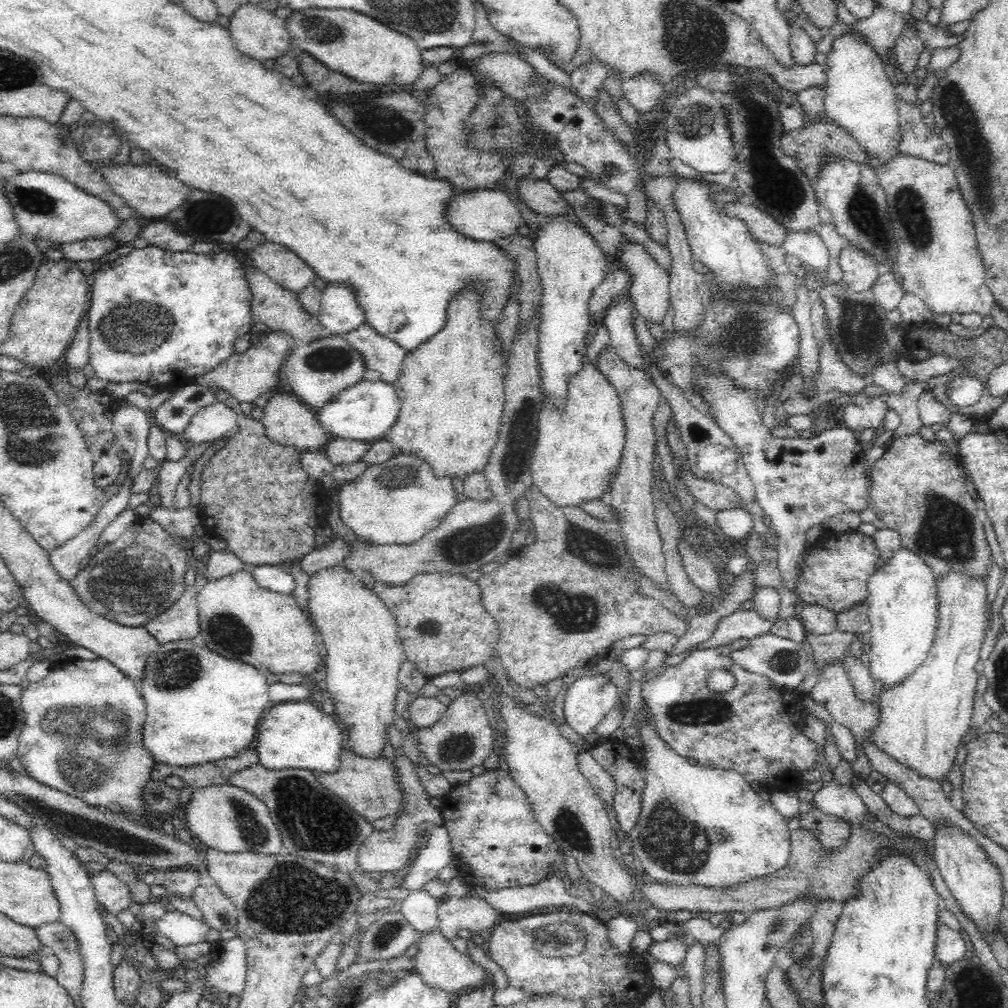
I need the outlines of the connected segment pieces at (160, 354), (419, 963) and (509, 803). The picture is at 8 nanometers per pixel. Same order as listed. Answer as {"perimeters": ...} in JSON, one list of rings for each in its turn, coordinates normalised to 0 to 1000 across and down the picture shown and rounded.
{"perimeters":[[[[147,243],[141,247],[134,247],[124,254],[117,255],[116,258],[101,263],[94,267],[89,276],[91,282],[90,304],[86,308],[88,315],[88,360],[93,365],[93,371],[101,377],[107,379],[133,379],[137,378],[147,383],[163,383],[166,387],[174,388],[193,379],[193,374],[197,371],[205,370],[213,365],[218,359],[224,358],[231,349],[232,337],[240,331],[249,327],[249,286],[245,280],[244,269],[241,262],[235,255],[220,249],[218,251],[207,250],[204,252],[194,252],[189,249],[171,250],[161,248],[159,245]]],[[[431,921],[427,925],[421,925],[413,931],[413,938],[415,944],[410,958],[411,964],[417,967],[417,970],[426,979],[435,979],[441,982],[444,987],[453,989],[459,983],[476,979],[480,976],[486,975],[482,963],[476,957],[473,957],[465,945],[458,945],[446,936],[436,921]]],[[[500,759],[494,763],[488,763],[481,765],[476,770],[469,770],[462,777],[450,779],[446,786],[438,792],[437,804],[439,812],[439,819],[444,824],[446,839],[448,840],[449,855],[451,861],[454,863],[454,869],[458,870],[458,873],[463,878],[470,878],[472,880],[478,880],[483,884],[496,883],[496,881],[504,880],[517,880],[517,879],[528,879],[538,875],[542,870],[546,868],[554,868],[554,870],[561,870],[560,867],[560,848],[555,841],[555,837],[538,821],[538,818],[533,814],[531,808],[528,804],[528,799],[524,794],[522,787],[516,782],[515,778],[506,771],[505,766],[502,764]]]]}

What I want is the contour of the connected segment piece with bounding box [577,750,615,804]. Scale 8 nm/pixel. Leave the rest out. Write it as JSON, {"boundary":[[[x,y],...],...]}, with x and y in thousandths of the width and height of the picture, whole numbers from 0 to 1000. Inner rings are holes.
{"boundary":[[[583,744],[572,747],[572,756],[575,767],[589,781],[593,792],[596,792],[601,798],[606,798],[610,784],[606,769],[591,757]]]}

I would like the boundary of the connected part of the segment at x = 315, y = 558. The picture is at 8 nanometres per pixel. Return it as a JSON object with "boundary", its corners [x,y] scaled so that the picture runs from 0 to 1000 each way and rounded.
{"boundary":[[[333,533],[329,538],[317,541],[299,553],[297,561],[298,564],[310,571],[316,565],[337,561],[343,552],[345,552],[345,539]]]}

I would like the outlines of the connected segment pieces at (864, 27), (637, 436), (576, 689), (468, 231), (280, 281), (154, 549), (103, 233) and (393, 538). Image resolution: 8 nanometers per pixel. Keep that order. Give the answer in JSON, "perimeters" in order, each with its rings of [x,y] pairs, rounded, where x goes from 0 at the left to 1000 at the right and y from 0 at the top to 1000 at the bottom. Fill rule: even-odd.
{"perimeters":[[[[868,4],[863,16],[851,20],[846,29],[855,33],[878,62],[881,52],[888,48],[888,42],[894,36],[899,14],[890,10],[881,10]]],[[[601,344],[594,351],[595,369],[603,376],[607,384],[611,386],[615,396],[616,410],[620,419],[621,431],[618,442],[618,451],[603,498],[608,502],[614,514],[613,523],[620,536],[622,547],[630,558],[630,563],[639,572],[645,574],[645,580],[651,584],[668,588],[662,565],[660,564],[660,552],[657,546],[657,533],[655,532],[651,518],[650,504],[647,487],[649,456],[650,427],[647,417],[651,404],[658,396],[654,385],[651,385],[646,373],[639,367],[627,365],[627,362],[619,359],[609,344]]],[[[578,667],[578,671],[564,681],[560,692],[560,718],[580,731],[608,704],[613,692],[613,683],[607,676]]],[[[490,188],[460,189],[450,193],[442,204],[441,216],[450,229],[473,239],[487,241],[512,233],[519,219],[514,204],[505,192]]],[[[266,239],[248,249],[252,264],[279,286],[298,291],[311,281],[313,271],[295,252],[279,242]]],[[[138,514],[116,537],[97,547],[87,560],[68,575],[79,595],[94,609],[120,621],[142,622],[151,613],[169,603],[185,583],[183,573],[187,567],[187,557],[183,546],[173,537],[173,532],[161,525],[149,514]]],[[[25,170],[5,181],[2,187],[12,205],[20,231],[36,234],[51,240],[74,241],[84,238],[112,236],[113,230],[122,218],[128,215],[127,209],[113,209],[97,195],[75,188],[59,174],[45,170]]],[[[396,451],[365,464],[353,474],[345,476],[335,488],[335,513],[357,536],[369,541],[404,541],[417,536],[431,526],[442,509],[453,499],[448,475],[434,472],[427,461],[411,452]]]]}

